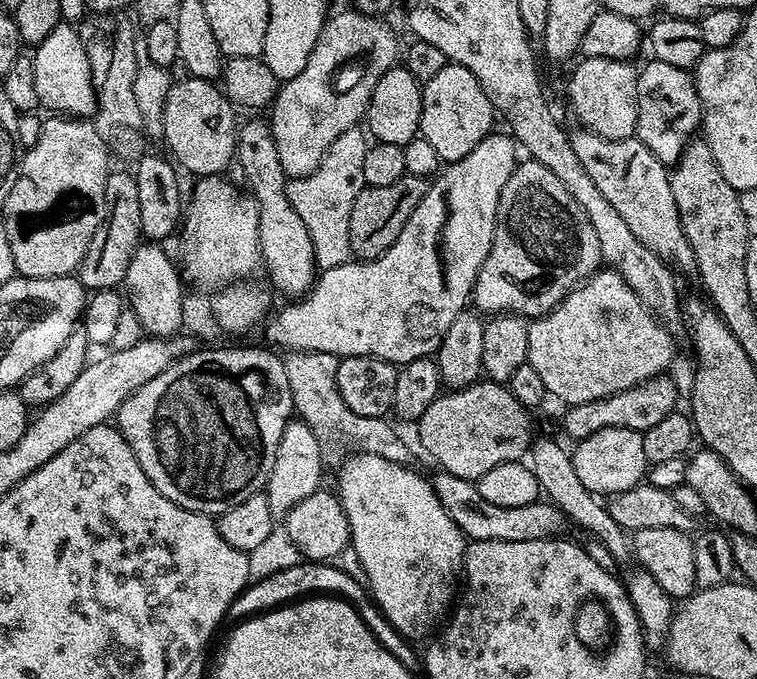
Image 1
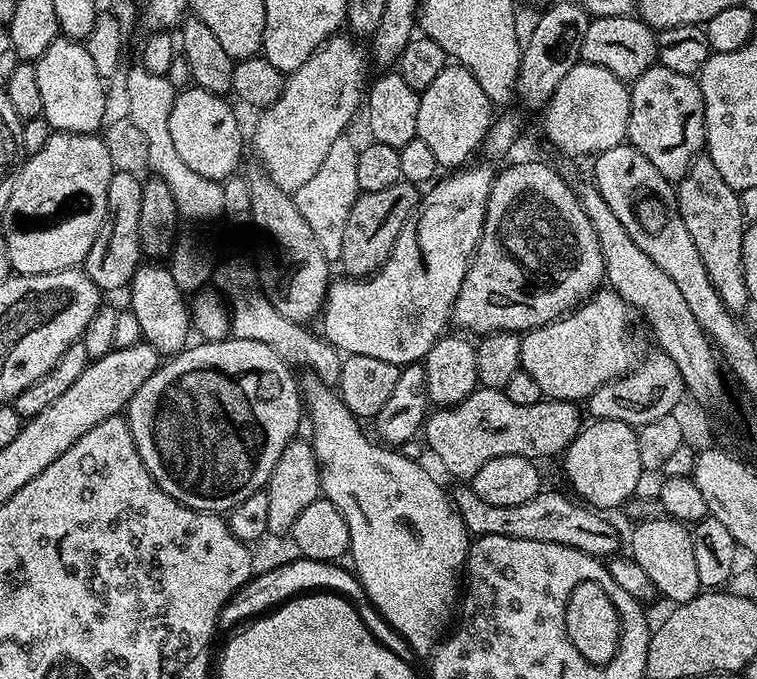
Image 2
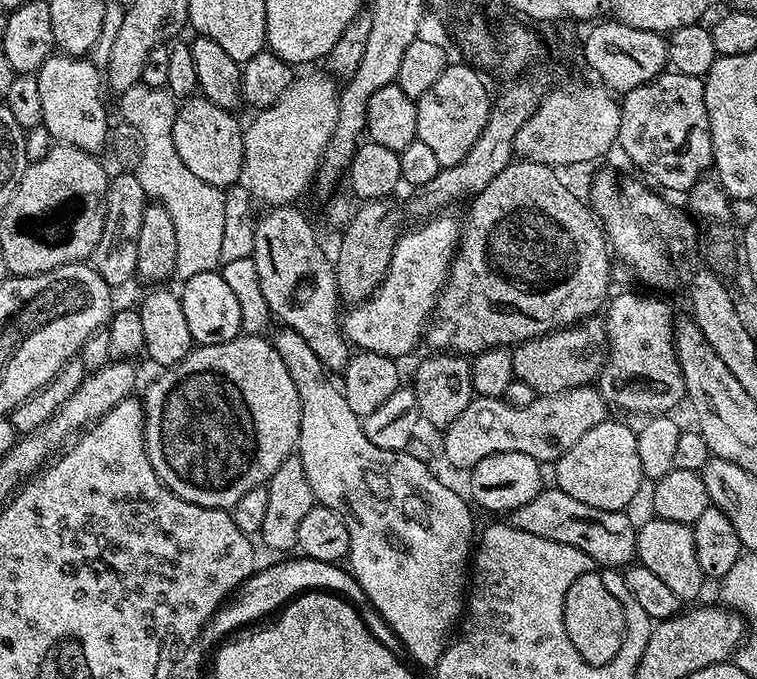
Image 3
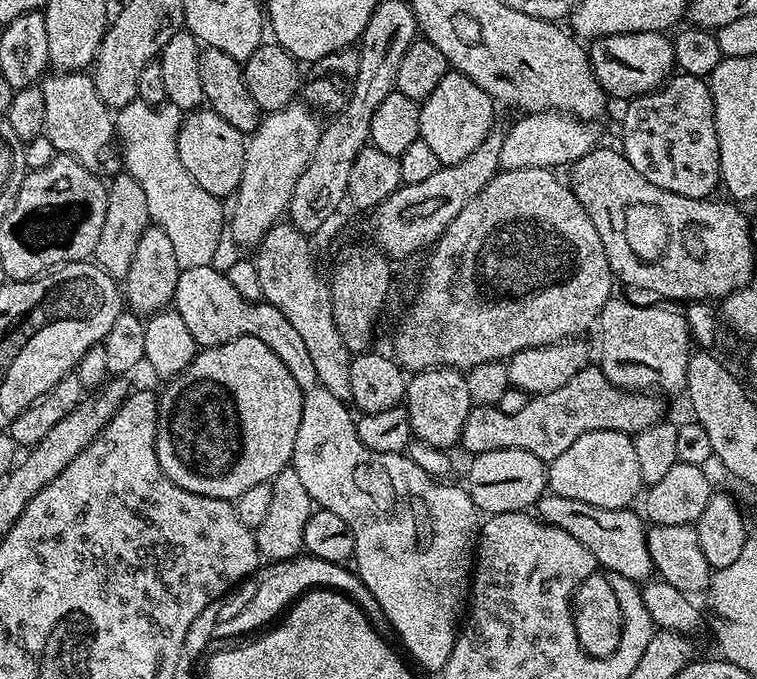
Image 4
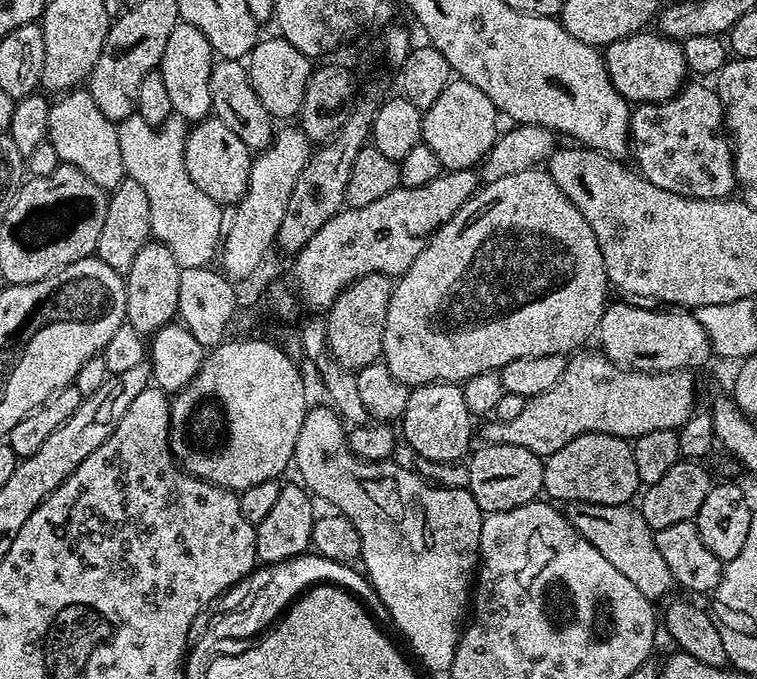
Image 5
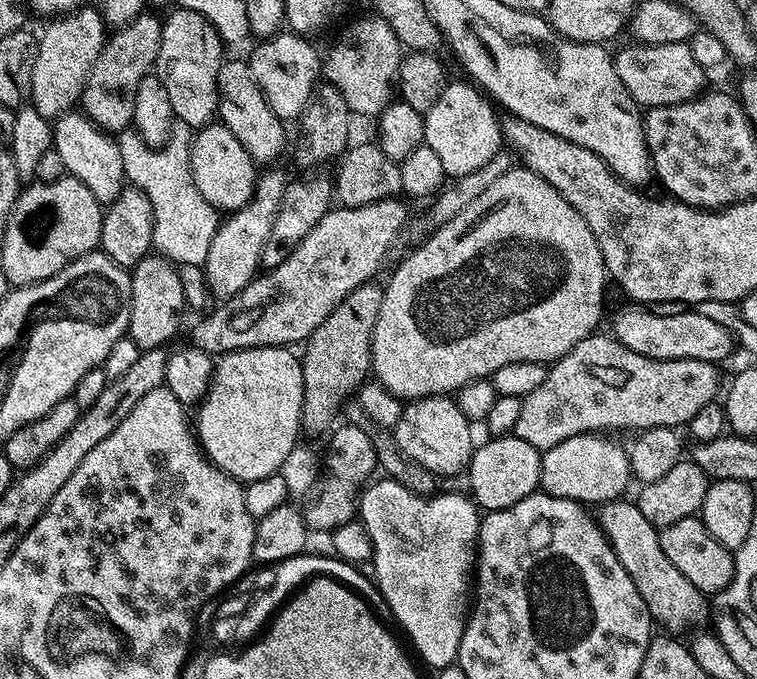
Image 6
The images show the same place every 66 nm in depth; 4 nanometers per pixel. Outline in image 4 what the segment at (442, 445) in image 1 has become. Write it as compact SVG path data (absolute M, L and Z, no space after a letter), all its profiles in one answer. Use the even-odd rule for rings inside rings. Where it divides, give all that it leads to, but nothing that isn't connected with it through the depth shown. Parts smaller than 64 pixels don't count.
M589 366L574 374L566 386L558 386L558 390L550 390L550 394L531 397L518 414L502 414L500 408L491 404L472 407L466 426L462 426L459 443L468 454L517 448L550 462L587 432L618 430L635 434L661 423L665 416L664 404L660 400L663 399L656 394L616 388L599 367Z

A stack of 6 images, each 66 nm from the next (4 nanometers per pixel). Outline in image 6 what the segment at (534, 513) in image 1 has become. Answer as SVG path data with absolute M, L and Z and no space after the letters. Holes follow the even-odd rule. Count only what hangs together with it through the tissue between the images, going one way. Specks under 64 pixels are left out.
M628 498L611 500L608 504L599 505L597 512L600 513L595 513L596 523L610 542L618 562L622 562L634 586L638 586L638 594L642 594L642 602L646 602L646 610L650 610L653 621L659 627L660 624L664 627L661 629L680 634L676 632L682 631L687 624L696 624L703 616L709 615L710 604L705 593L699 592L674 567L674 562L666 558L659 531L650 522L646 522L646 517L642 515L642 510L638 510L636 503Z

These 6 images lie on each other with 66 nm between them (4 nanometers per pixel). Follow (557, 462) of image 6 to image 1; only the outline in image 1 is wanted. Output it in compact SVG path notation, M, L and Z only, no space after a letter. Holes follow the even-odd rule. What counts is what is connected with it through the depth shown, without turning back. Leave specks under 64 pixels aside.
M607 428L598 430L598 434L590 434L590 438L579 441L571 449L578 482L597 498L611 498L630 490L645 479L650 468L643 441L644 433L625 428Z

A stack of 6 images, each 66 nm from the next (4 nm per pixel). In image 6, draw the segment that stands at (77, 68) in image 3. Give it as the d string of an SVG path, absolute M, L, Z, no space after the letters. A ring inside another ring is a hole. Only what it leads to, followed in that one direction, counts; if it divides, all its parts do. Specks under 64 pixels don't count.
M73 110L56 117L52 124L52 147L62 157L62 166L65 173L78 178L78 182L82 182L82 186L89 188L90 194L94 194L94 198L98 198L100 205L107 206L111 204L112 200L118 198L120 191L126 187L124 171L122 170L122 154L118 150L116 140L104 129L99 128L95 122L88 119L83 111Z

